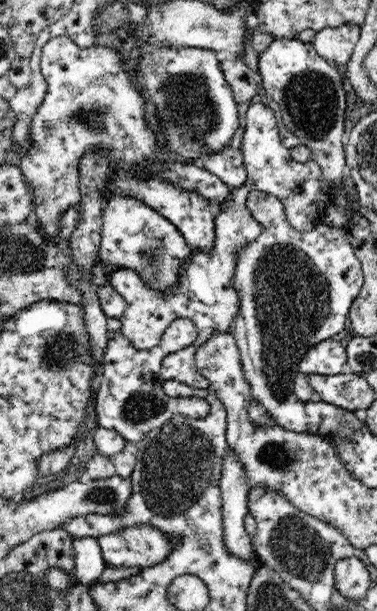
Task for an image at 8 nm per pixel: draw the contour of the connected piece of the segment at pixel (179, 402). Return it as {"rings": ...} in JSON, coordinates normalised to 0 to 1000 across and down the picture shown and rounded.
{"rings":[[[469,520],[443,535],[427,558],[406,571],[363,571],[337,553],[310,547],[286,558],[268,606],[263,607],[260,637],[252,643],[249,673],[263,697],[300,702],[334,723],[369,725],[390,709],[430,699],[448,686],[499,679],[501,684],[538,684],[554,678],[554,661],[533,651],[462,651],[432,637],[432,622],[422,606],[432,586],[451,578],[507,565],[525,548],[520,532],[496,520]]]}

